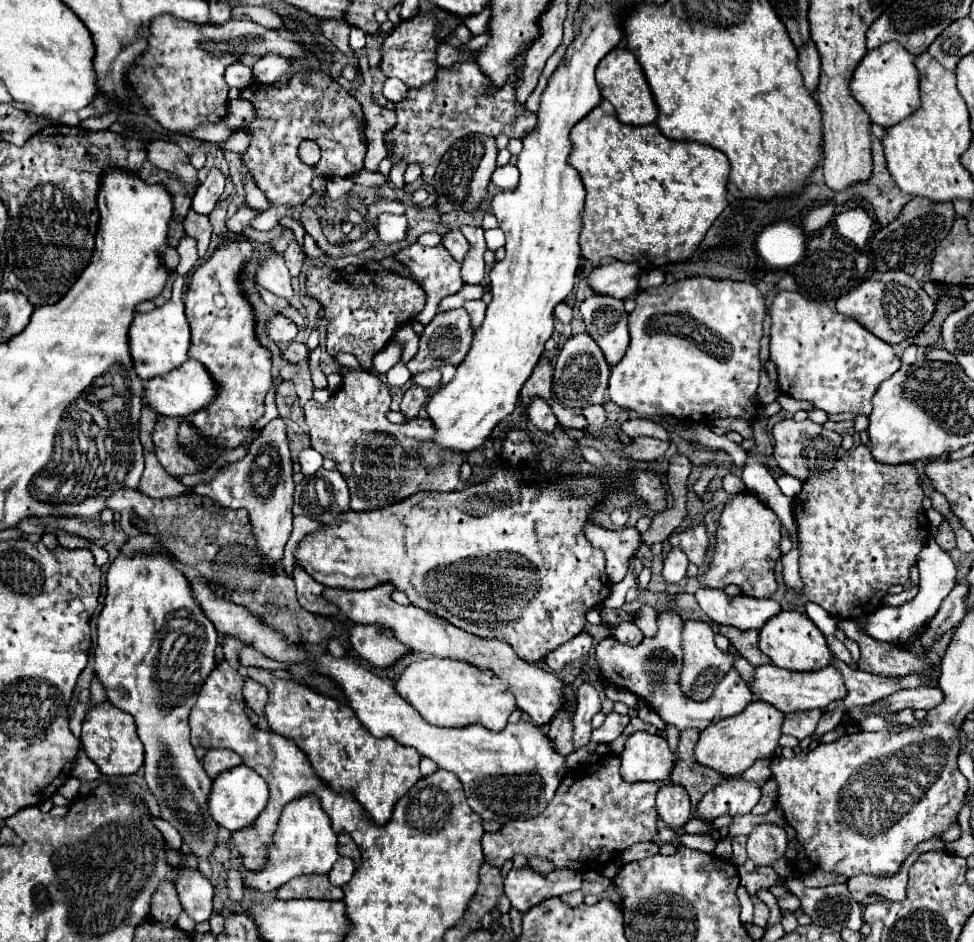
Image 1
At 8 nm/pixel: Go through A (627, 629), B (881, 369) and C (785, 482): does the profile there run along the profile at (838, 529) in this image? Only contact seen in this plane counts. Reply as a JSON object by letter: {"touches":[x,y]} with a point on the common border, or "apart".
{"A":"apart","B":"apart","C":{"touches":[799,490]}}

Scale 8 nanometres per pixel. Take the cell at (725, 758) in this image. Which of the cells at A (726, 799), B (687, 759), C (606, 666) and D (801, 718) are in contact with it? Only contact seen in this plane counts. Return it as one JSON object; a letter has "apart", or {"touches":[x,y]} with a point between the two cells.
{"A":{"touches":[733,777]},"B":{"touches":[700,763]},"C":{"touches":[726,717]},"D":{"touches":[782,724]}}

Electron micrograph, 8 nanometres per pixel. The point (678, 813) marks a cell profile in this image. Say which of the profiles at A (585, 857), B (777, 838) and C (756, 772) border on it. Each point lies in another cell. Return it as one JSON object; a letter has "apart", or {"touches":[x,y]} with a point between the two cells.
{"A":{"touches":[655,802]},"B":"apart","C":"apart"}

